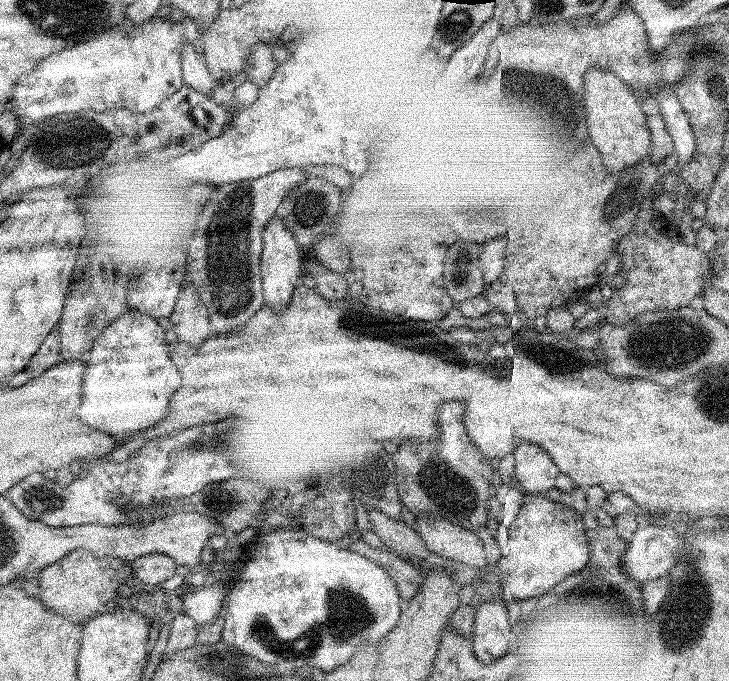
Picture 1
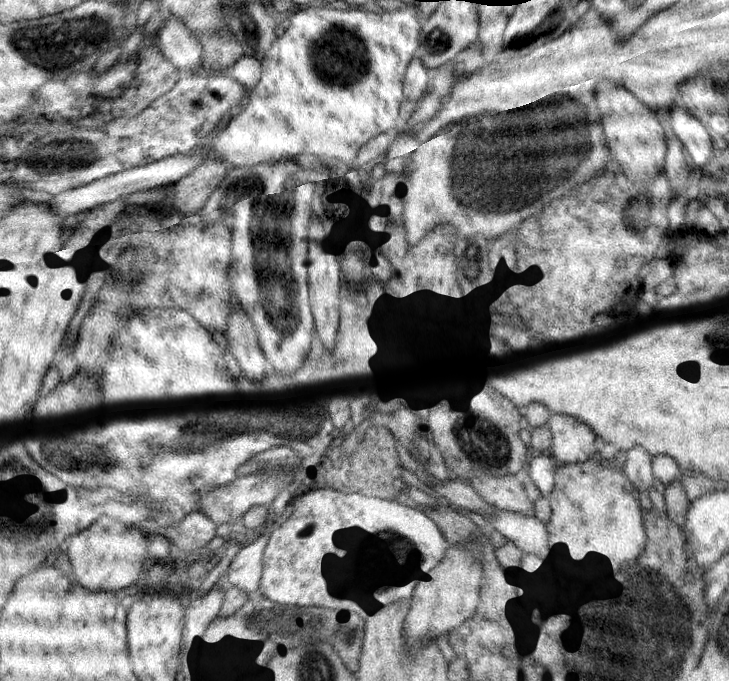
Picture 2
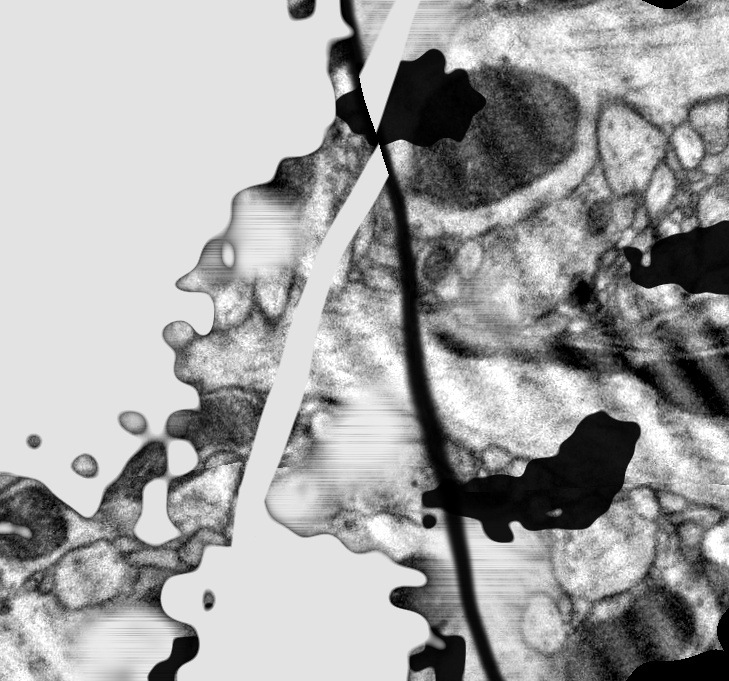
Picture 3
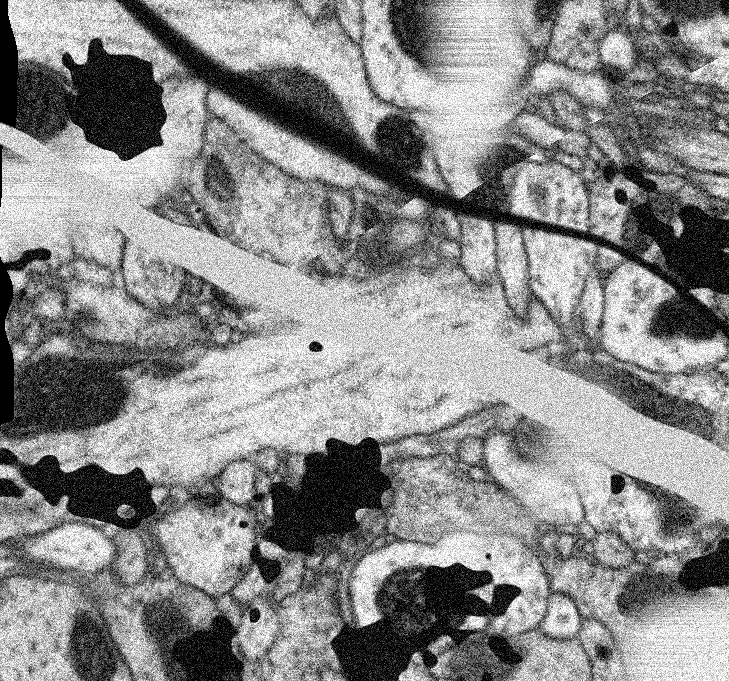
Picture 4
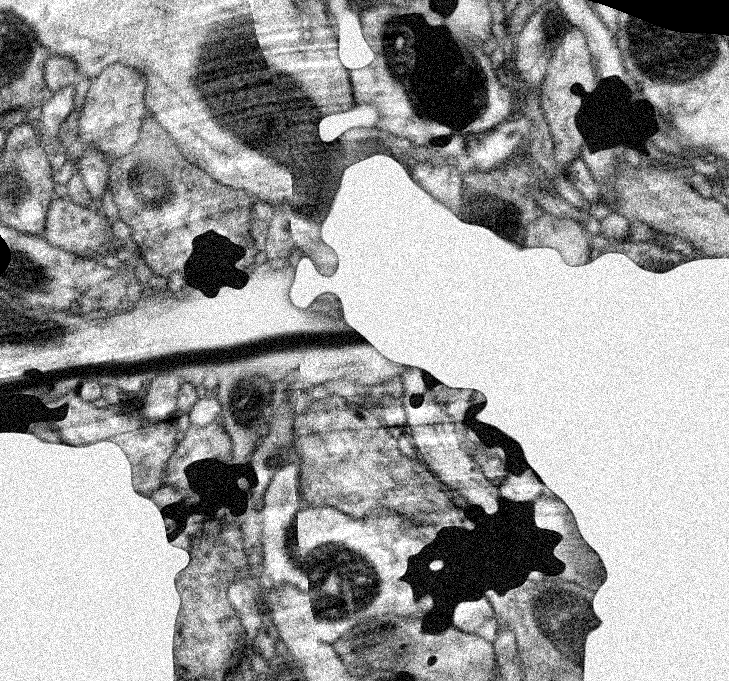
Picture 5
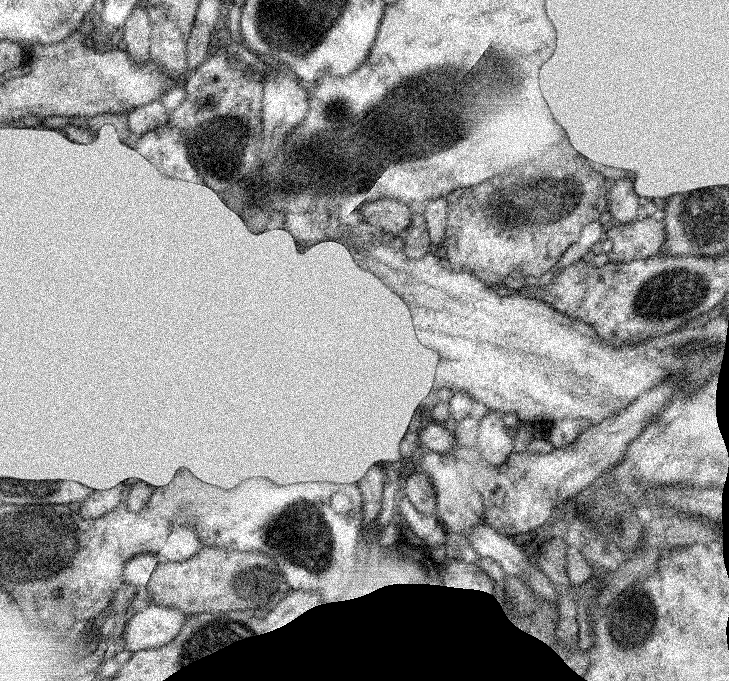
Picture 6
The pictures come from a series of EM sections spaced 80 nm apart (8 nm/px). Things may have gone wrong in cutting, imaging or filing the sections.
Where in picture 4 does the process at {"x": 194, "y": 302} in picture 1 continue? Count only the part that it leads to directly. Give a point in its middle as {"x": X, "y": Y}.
{"x": 591, "y": 303}

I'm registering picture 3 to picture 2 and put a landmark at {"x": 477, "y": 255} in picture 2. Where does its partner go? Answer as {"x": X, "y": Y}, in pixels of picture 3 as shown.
{"x": 450, "y": 248}

